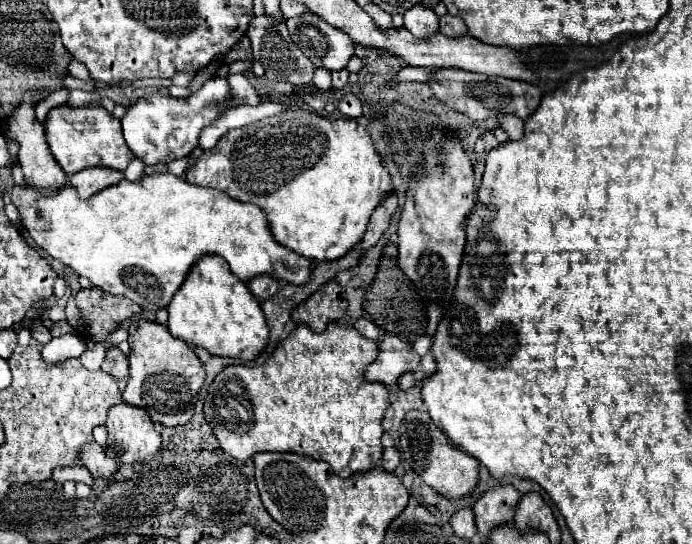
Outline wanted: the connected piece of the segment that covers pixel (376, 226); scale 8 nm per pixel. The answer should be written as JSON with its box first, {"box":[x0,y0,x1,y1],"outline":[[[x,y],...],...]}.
{"box":[361,191,397,253],"outline":[[[393,191],[391,195],[387,195],[387,199],[383,199],[383,201],[377,205],[375,213],[371,215],[371,221],[369,221],[367,233],[365,233],[363,241],[361,241],[363,253],[365,253],[367,249],[371,249],[371,247],[379,241],[381,233],[383,233],[383,231],[387,229],[387,225],[389,225],[391,215],[395,213],[395,209],[397,209],[397,193]]]}

